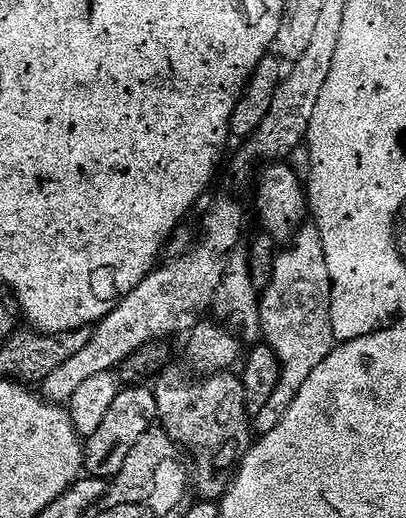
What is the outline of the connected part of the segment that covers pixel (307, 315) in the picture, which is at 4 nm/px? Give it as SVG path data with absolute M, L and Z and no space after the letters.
M304 221L296 228L285 251L277 250L272 261L270 281L258 295L260 304L260 335L268 342L280 372L272 392L264 404L254 411L254 427L257 432L270 430L276 417L282 417L294 401L302 381L318 366L318 361L332 351L334 340L330 329L330 273L326 269L326 257L322 253L322 237L316 224Z

